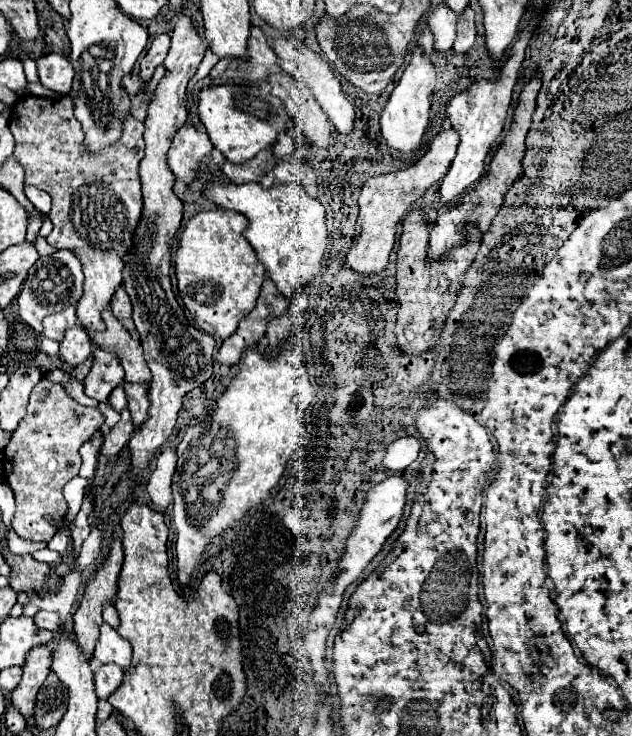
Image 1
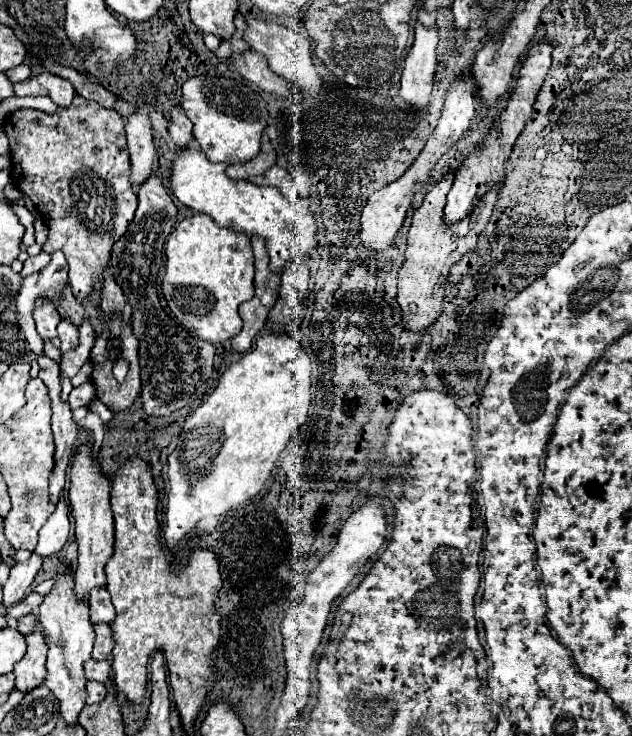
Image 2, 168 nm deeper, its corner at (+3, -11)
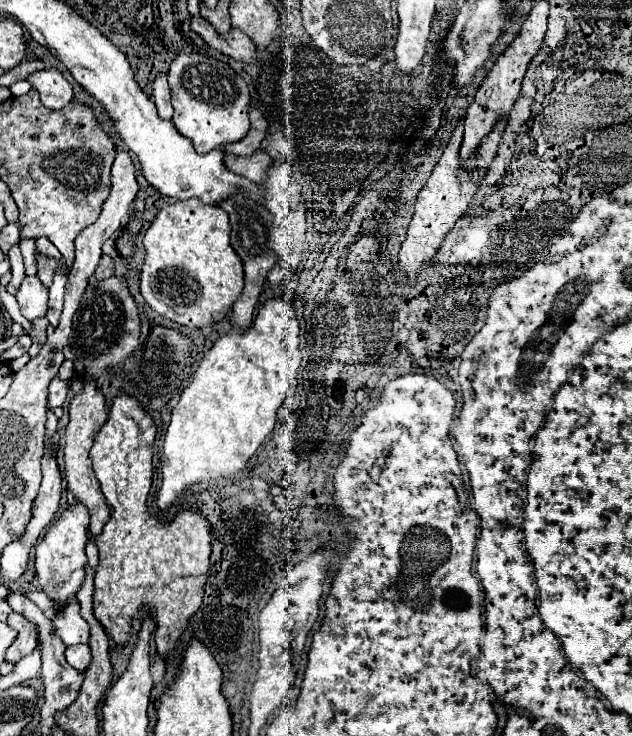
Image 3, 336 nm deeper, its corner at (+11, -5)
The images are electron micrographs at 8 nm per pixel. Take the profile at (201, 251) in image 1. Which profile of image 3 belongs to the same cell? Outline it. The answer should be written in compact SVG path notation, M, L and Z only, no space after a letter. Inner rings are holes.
M196 198L166 204L144 234L146 258L140 294L160 316L188 326L208 326L218 312L230 312L244 288L242 260L230 246L228 214Z

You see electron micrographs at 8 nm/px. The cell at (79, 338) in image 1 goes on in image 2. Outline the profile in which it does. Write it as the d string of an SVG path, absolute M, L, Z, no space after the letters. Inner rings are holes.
M62 318L62 322L58 324L58 338L60 338L60 342L62 342L60 352L74 350L74 348L78 346L78 330L76 330L76 326L74 326L70 320Z

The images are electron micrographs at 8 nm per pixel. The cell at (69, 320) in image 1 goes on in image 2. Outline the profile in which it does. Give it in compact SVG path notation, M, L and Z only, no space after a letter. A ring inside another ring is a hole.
M40 300L36 304L36 314L34 314L34 322L36 322L36 330L44 340L52 340L56 338L56 326L60 322L60 314L56 310L56 306L48 300Z

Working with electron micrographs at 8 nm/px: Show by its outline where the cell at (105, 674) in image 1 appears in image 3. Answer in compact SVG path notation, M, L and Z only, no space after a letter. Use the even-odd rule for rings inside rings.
M76 644L76 646L68 646L66 648L66 660L70 666L74 666L76 670L84 672L84 668L88 668L92 654L90 654L90 646L88 644Z

